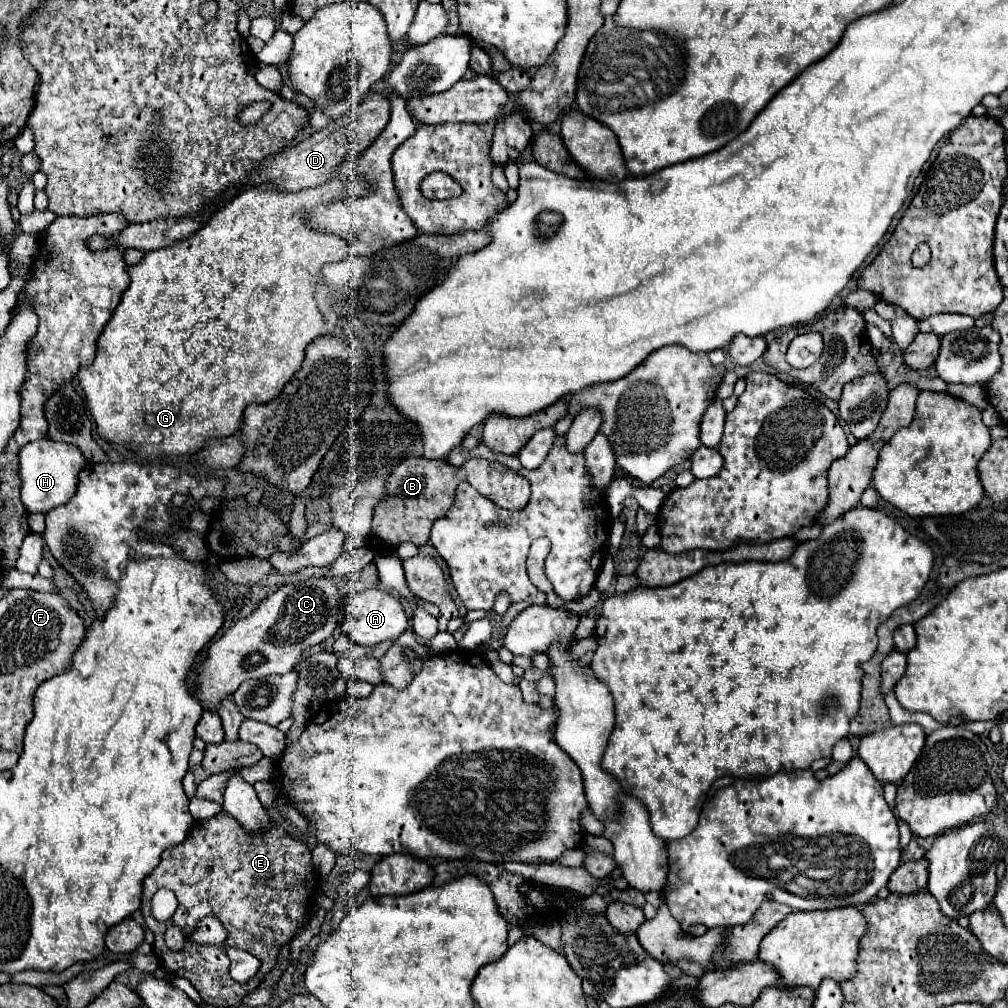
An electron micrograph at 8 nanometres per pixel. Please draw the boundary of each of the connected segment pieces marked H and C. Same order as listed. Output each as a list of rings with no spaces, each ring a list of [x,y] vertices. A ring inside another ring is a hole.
[[[39,439],[27,443],[19,451],[19,477],[21,477],[21,501],[29,513],[47,513],[63,503],[75,493],[77,473],[83,469],[87,459],[79,451],[79,447],[53,441],[53,439]]]
[[[311,577],[307,581],[287,583],[279,591],[267,595],[251,615],[239,619],[209,647],[197,685],[203,709],[217,709],[219,701],[247,679],[289,673],[305,651],[331,637],[345,601],[347,599],[341,597],[331,577]]]

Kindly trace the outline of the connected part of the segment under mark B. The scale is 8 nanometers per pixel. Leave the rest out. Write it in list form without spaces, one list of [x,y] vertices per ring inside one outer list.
[[[411,457],[399,463],[387,479],[387,499],[375,507],[371,543],[385,547],[397,547],[403,541],[415,543],[417,547],[425,545],[433,523],[451,509],[451,503],[455,503],[455,489],[463,479],[465,473],[445,459],[431,461],[425,457]]]

